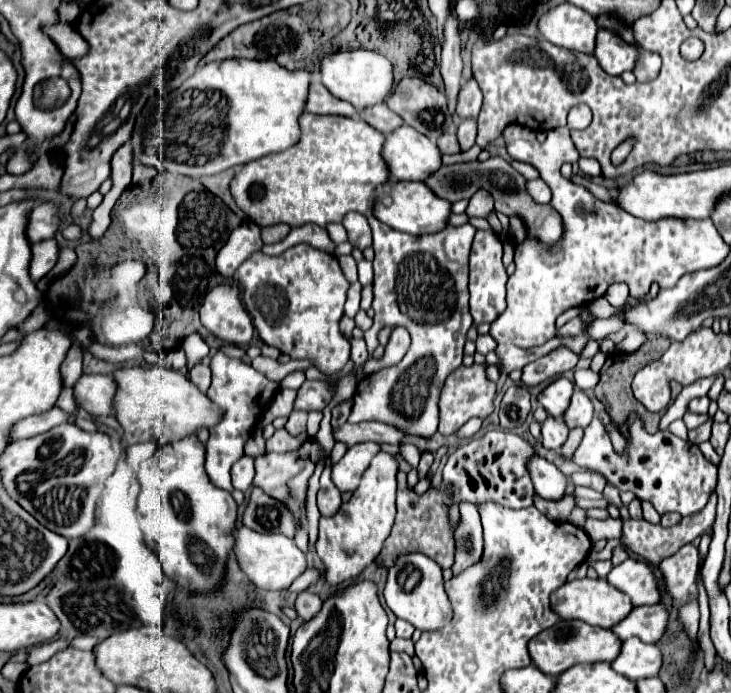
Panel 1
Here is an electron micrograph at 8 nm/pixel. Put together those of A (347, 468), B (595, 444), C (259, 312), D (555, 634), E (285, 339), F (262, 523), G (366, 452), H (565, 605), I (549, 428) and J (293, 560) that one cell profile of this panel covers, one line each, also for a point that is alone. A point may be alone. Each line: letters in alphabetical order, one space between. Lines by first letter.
A G
B
C E
D
F
H
I
J

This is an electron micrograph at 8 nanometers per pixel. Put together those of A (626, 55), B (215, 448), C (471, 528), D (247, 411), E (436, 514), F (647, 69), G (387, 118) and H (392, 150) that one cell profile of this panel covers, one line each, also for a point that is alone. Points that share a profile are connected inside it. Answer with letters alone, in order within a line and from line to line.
A
B D
C
E
F
G
H

